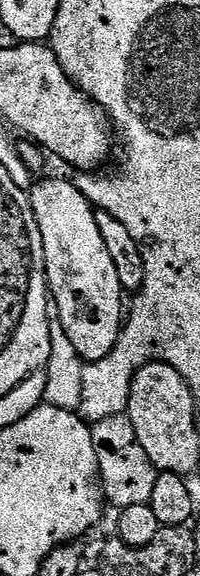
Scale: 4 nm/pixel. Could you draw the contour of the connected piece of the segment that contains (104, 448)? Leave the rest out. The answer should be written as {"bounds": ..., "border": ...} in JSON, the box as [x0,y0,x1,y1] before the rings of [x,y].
{"bounds":[92,415,159,510],"border":[[[117,415],[115,418],[105,418],[92,426],[92,443],[96,449],[98,471],[101,475],[101,486],[104,498],[110,506],[115,505],[118,510],[139,504],[150,504],[159,474],[153,462],[147,457],[146,450],[138,441],[138,434],[128,416]]]}

